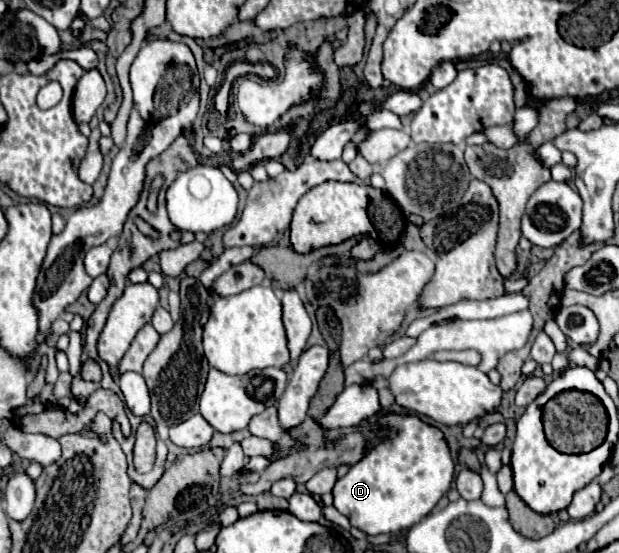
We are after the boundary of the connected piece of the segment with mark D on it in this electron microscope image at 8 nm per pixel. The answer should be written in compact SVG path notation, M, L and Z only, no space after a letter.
M384 415L380 425L396 427L398 435L394 439L370 445L366 449L366 457L360 463L356 463L334 485L334 505L336 505L336 509L342 515L346 515L354 527L362 529L368 535L392 533L392 531L398 531L398 529L408 529L410 525L418 523L446 495L446 491L450 489L450 483L454 479L454 461L452 461L450 451L444 443L444 437L438 429L424 425L418 417L412 417L412 415Z

